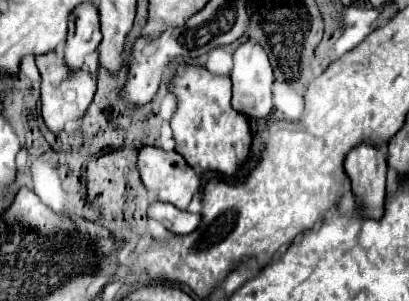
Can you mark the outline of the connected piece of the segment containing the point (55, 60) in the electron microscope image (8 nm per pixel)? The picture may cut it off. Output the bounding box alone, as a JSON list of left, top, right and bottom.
[36,52,96,136]

